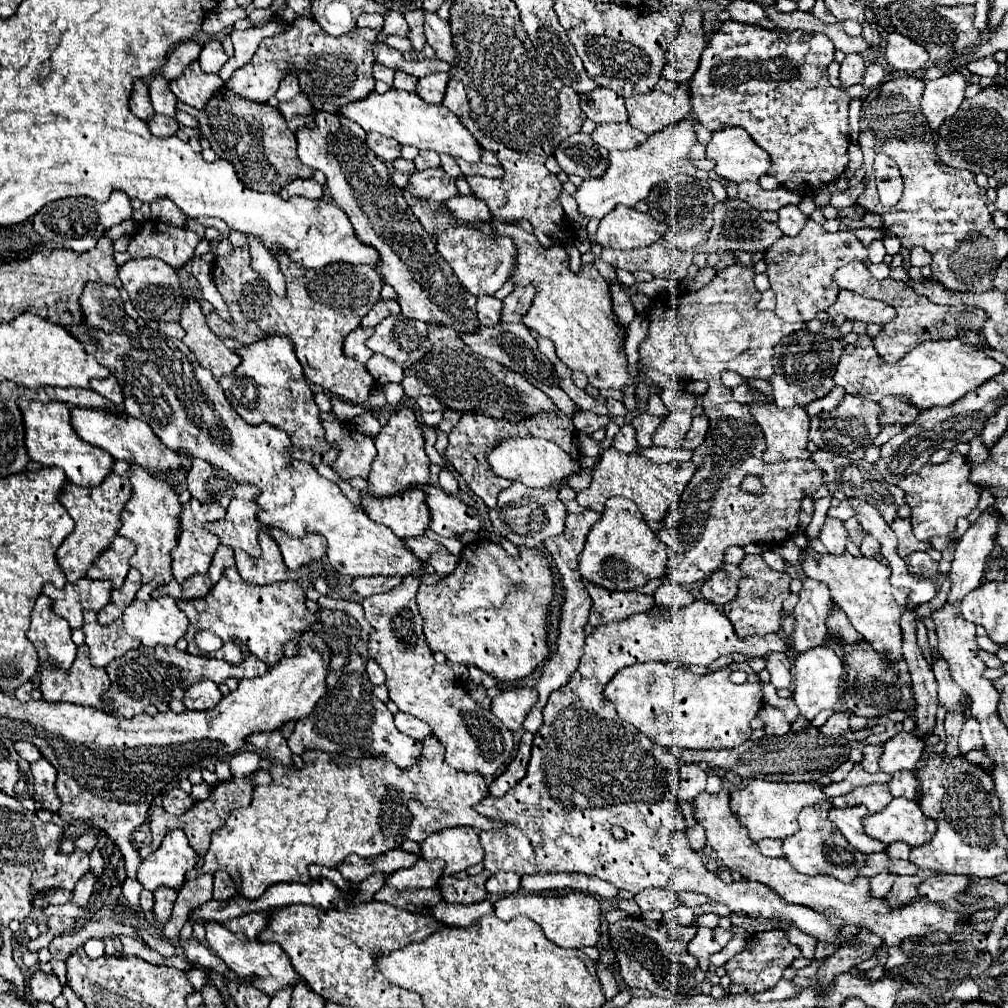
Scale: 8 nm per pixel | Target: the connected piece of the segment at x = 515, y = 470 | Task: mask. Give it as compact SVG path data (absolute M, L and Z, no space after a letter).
M506 437L506 439L500 439L494 445L494 449L488 451L486 461L498 477L504 477L510 481L520 481L528 487L560 487L560 485L566 485L568 477L572 477L574 471L578 471L578 467L580 467L556 443L546 441L546 439L538 439L538 437Z

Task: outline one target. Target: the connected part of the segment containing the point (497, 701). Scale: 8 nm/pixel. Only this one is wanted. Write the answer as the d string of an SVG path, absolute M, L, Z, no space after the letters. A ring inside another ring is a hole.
M516 687L510 691L502 691L492 699L492 713L510 731L516 731L522 727L522 721L530 713L532 705L536 705L536 689Z

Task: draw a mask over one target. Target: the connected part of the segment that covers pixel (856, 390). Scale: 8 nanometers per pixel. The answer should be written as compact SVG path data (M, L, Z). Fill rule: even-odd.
M858 335L856 349L852 353L844 353L834 373L834 383L840 385L848 395L868 397L874 403L880 403L886 395L904 397L910 405L920 411L932 409L936 405L952 405L972 389L978 389L984 381L1000 375L1004 367L986 355L980 347L964 345L958 337L950 341L924 341L904 359L888 365L872 347L868 335Z

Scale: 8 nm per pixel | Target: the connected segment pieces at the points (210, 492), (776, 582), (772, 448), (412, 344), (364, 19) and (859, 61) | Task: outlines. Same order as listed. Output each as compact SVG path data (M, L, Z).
M190 459L190 461L192 461L192 467L188 471L190 495L202 503L218 501L222 507L226 507L238 483L228 473L224 473L224 469L218 469L202 459Z
M746 555L740 563L740 581L738 581L738 593L736 597L724 605L724 615L732 621L738 637L750 637L750 635L768 635L778 633L782 627L782 603L790 595L790 581L792 577L788 573L778 573L770 569L762 555Z
M764 395L760 403L750 403L750 411L754 419L758 421L764 437L766 437L766 451L764 451L764 461L766 463L776 463L782 459L810 459L810 451L806 451L808 445L808 423L810 417L804 407L796 405L790 409L778 409L772 401L770 395Z
M390 315L376 325L376 333L366 341L366 347L408 369L430 349L428 325L424 321L410 321L404 315Z
M364 13L358 17L358 27L370 27L374 31L380 31L380 25L382 25L382 15L380 13Z
M846 55L840 65L840 81L844 83L844 87L856 85L862 81L864 71L866 71L866 63L862 55Z

